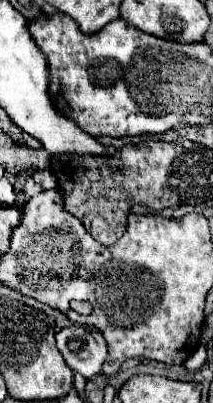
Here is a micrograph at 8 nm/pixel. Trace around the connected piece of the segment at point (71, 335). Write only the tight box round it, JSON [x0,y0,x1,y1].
[56,327,106,379]

